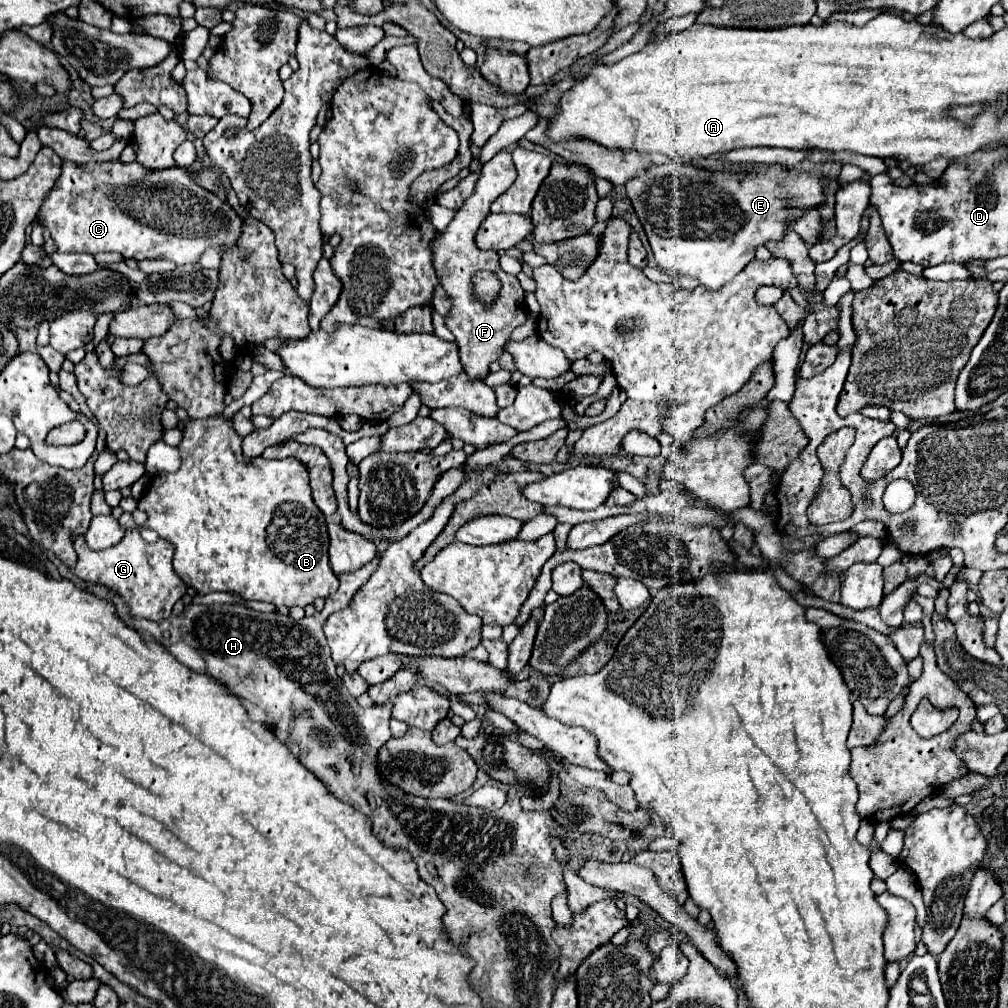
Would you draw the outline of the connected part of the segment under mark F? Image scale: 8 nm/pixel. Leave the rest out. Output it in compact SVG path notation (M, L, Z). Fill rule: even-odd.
M507 152L495 154L481 168L481 176L477 180L477 188L475 188L473 196L469 196L469 200L465 200L465 204L455 212L449 228L439 232L437 238L433 238L433 244L429 244L429 248L433 252L433 268L437 272L441 286L447 292L447 298L451 300L451 312L445 318L445 326L455 336L455 342L459 348L459 360L469 378L481 378L481 380L487 378L489 364L499 360L509 334L517 326L525 324L525 320L529 316L529 310L525 304L525 294L519 286L519 280L511 274L505 274L499 268L497 254L491 254L489 250L479 250L473 242L473 236L475 236L481 220L489 214L491 202L513 184L515 176L517 176L517 172L513 168L511 154L507 154ZM483 268L495 272L503 284L501 294L497 296L497 306L493 306L493 310L481 310L481 306L473 300L471 274L477 270L483 270Z

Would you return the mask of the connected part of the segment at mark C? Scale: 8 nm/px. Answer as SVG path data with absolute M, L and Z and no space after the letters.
M63 162L61 178L49 196L45 198L39 218L45 228L49 228L51 238L57 244L57 252L117 252L123 258L157 258L165 256L175 264L197 262L205 248L221 246L221 250L233 248L241 234L243 220L229 206L229 202L205 192L195 184L195 176L185 168L169 170L145 170L141 164L121 164L117 162L89 162L87 166L77 166L73 162Z

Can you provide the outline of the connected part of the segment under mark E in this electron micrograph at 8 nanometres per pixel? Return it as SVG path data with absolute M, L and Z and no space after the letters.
M669 160L649 166L639 176L627 180L625 192L643 224L657 266L665 272L693 276L709 290L719 290L755 258L759 246L765 246L769 240L783 240L791 222L825 202L825 182L825 176L791 172L785 166L769 166L761 174L733 174L703 170L693 160Z

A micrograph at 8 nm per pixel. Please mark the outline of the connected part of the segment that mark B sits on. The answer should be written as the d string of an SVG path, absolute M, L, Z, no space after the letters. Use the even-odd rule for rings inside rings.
M219 416L205 418L205 420L189 420L189 424L183 430L183 442L177 448L181 450L181 456L183 456L181 468L173 474L167 474L167 472L157 474L153 478L153 484L151 484L149 492L139 500L139 508L143 512L147 512L147 516L149 516L145 526L155 530L161 538L169 540L175 546L173 568L187 586L195 588L199 596L205 596L209 592L235 592L245 600L263 600L263 602L271 602L275 606L287 606L287 608L291 608L291 606L305 608L307 604L313 604L315 598L319 598L319 596L327 598L329 594L333 594L339 588L339 580L331 572L331 566L329 566L329 556L327 556L329 536L327 536L325 518L323 518L321 510L311 500L309 474L307 474L307 468L299 460L295 460L295 458L267 460L261 458L261 456L257 456L253 460L247 460L241 452L241 438L231 428L231 422L223 420Z

